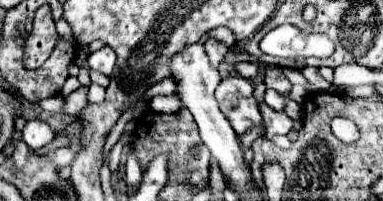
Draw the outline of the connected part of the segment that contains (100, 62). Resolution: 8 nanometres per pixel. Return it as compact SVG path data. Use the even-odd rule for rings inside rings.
M105 45L105 47L101 47L99 51L91 53L91 55L87 57L87 63L89 63L89 67L95 69L95 71L101 71L101 73L105 73L105 75L111 75L111 71L113 71L113 67L115 67L115 53L113 53L111 47Z

